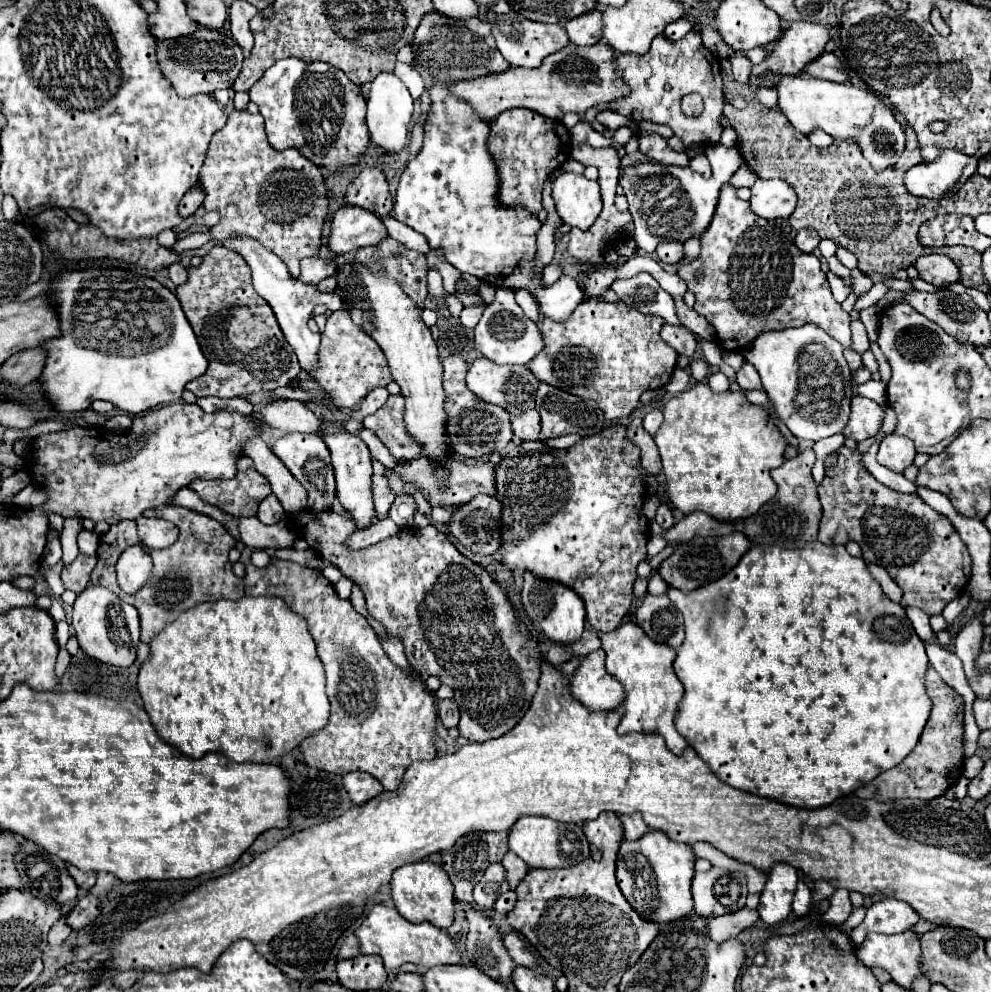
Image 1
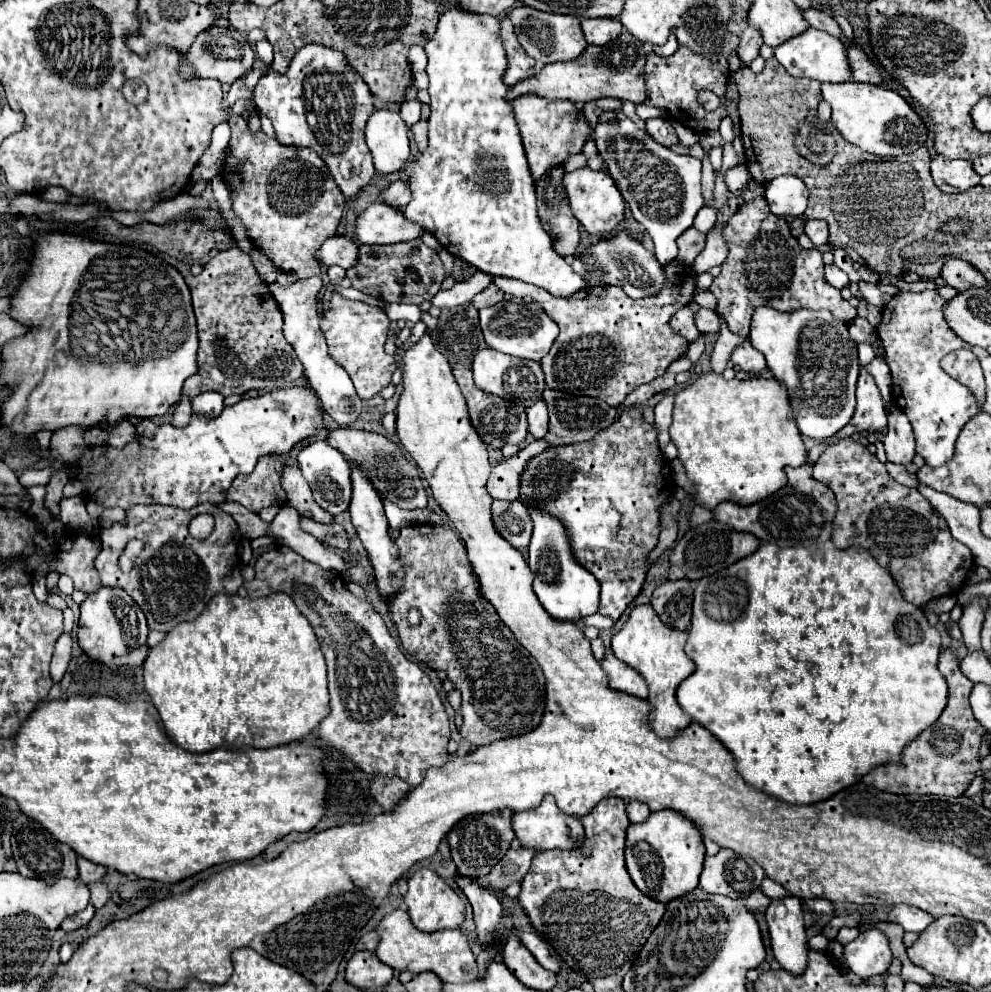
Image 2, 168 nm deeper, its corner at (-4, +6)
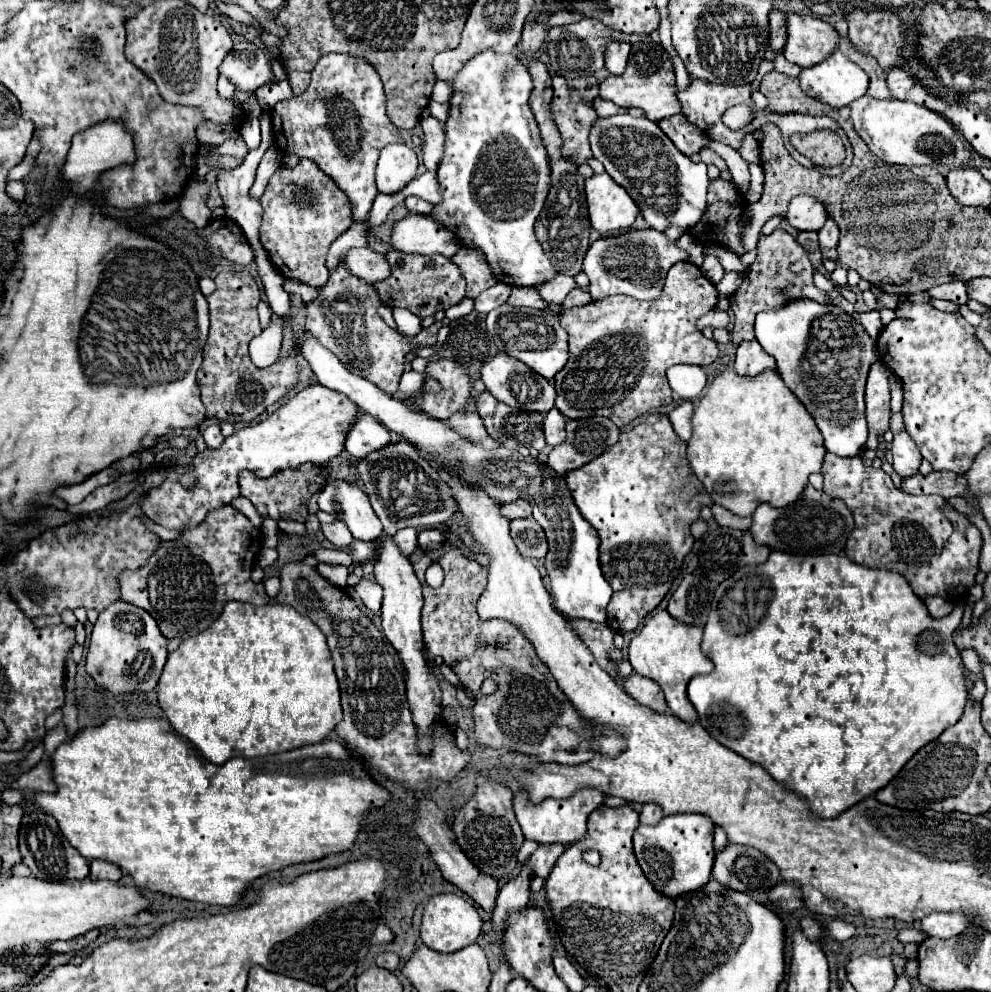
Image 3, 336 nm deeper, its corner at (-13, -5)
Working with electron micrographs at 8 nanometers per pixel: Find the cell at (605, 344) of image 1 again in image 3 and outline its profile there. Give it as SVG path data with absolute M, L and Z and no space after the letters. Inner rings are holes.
M679 262L667 272L663 292L655 300L635 300L631 296L609 296L603 300L589 302L579 308L569 308L561 314L561 326L569 334L569 362L555 376L557 400L555 406L569 420L579 420L587 416L607 416L617 424L619 430L629 426L633 420L641 418L653 408L671 404L671 386L667 382L665 370L675 364L697 364L707 366L719 358L719 348L715 340L705 338L697 330L697 320L715 308L717 288L711 284L703 272L689 264Z

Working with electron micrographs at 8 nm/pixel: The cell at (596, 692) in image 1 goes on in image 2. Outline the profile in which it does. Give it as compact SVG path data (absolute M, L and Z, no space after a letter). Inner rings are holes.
M606 653L600 661L600 667L608 675L608 685L614 691L622 691L640 699L648 697L648 687L642 675L638 675L632 667L626 667L620 659L616 659L612 653Z

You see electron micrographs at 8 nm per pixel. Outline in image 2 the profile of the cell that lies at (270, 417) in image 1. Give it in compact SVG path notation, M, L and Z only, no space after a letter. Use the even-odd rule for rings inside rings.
M336 427L328 433L326 441L336 447L346 459L356 461L368 475L368 479L374 483L378 493L390 501L394 501L402 509L424 509L426 507L426 489L420 479L420 469L406 457L406 451L392 439L368 433L352 427Z

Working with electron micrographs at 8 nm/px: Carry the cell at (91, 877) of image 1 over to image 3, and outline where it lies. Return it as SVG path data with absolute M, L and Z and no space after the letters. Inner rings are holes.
M93 860L89 878L91 880L113 880L113 882L119 882L123 878L123 874L121 874L121 868L117 864L113 864L113 862Z

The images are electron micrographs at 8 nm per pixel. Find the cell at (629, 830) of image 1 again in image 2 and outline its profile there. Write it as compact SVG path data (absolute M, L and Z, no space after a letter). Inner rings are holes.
M630 801L628 807L626 807L626 813L628 813L632 823L642 823L650 815L650 809L644 803L640 803L640 801Z

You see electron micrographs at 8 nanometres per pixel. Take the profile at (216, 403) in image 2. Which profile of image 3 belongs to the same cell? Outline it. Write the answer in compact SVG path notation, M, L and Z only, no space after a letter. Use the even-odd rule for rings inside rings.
M211 424L209 428L205 428L203 438L205 438L205 442L207 442L209 448L219 448L219 444L223 444L223 434L221 434L221 430L219 430L217 424Z

